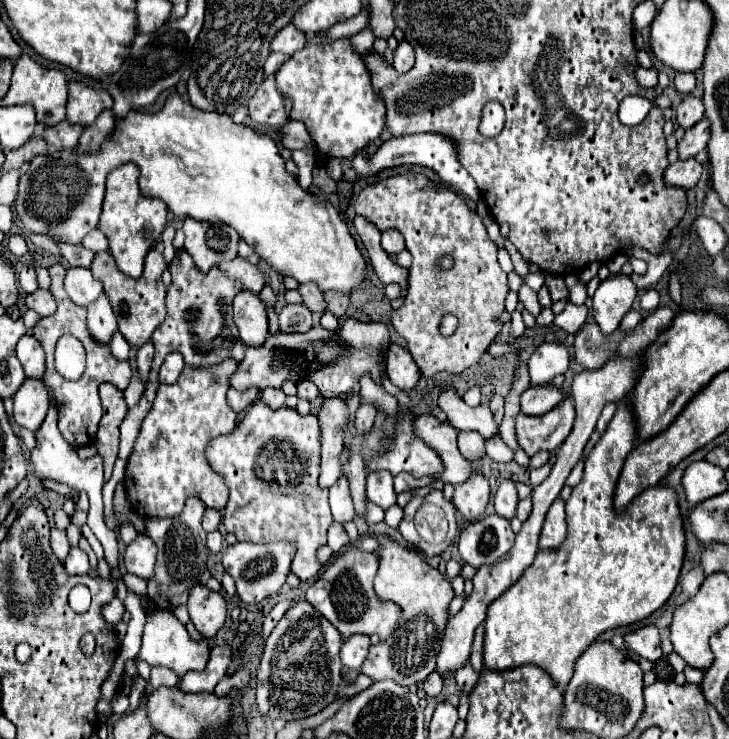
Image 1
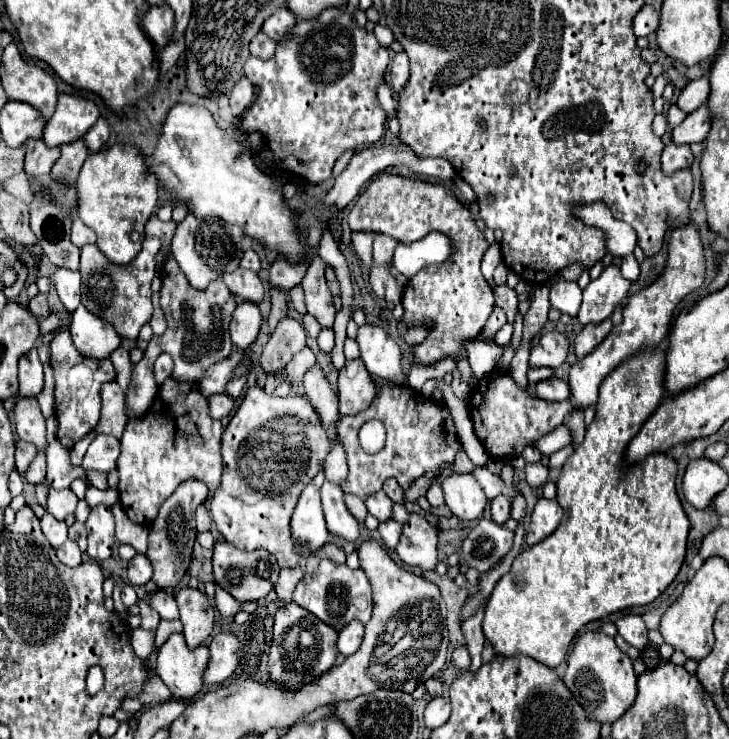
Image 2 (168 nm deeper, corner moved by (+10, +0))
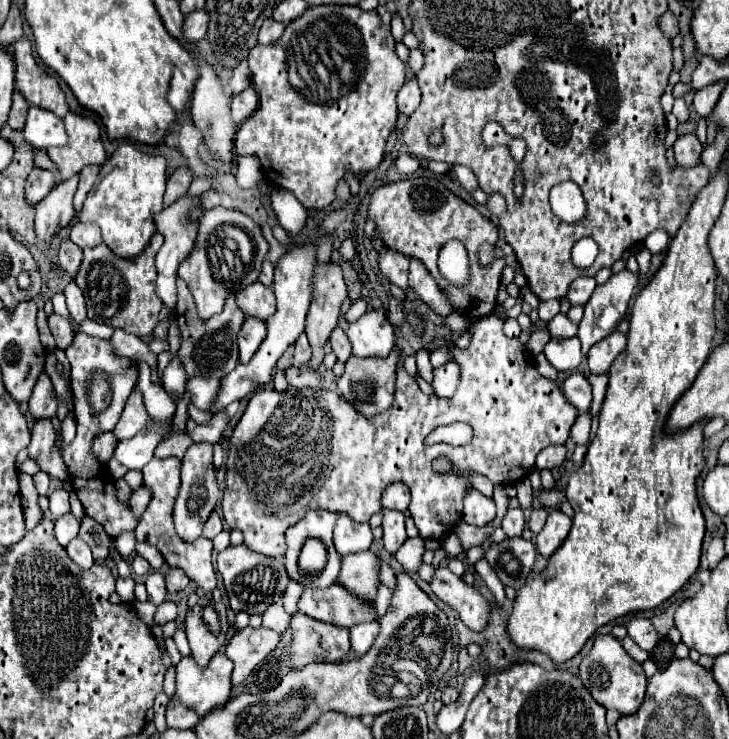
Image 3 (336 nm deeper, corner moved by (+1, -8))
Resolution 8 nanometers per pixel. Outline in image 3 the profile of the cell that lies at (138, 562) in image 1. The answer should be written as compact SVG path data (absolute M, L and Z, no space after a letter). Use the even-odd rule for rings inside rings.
M158 572L148 574L146 588L148 588L148 602L152 602L156 606L166 602L166 586L164 586L164 576L162 574L158 574Z

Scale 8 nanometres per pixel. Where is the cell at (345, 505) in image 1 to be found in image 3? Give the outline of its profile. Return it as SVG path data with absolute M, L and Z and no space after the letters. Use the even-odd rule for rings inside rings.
M338 516L334 526L334 546L340 556L368 550L372 544L372 530L368 524L354 524L348 516Z

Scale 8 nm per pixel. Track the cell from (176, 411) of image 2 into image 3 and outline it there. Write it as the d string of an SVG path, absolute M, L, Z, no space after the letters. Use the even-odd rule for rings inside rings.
M154 458L150 464L142 468L142 474L144 474L144 484L152 488L152 500L140 518L140 524L136 528L136 540L156 546L170 566L182 568L188 574L188 578L196 582L202 590L212 592L216 588L216 572L212 566L212 542L206 538L186 542L176 534L172 522L172 508L180 488L180 458L164 458L164 460Z

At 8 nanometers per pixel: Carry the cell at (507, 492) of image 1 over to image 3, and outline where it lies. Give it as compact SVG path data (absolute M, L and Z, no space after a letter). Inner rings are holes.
M514 506L508 510L508 514L504 516L502 520L502 528L506 532L508 538L516 538L516 536L522 536L524 528L526 528L526 518L524 518L524 512L522 508Z

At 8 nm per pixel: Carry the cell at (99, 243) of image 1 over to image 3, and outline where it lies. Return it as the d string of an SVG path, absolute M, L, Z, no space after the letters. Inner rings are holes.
M76 220L70 228L70 240L74 244L78 244L80 248L92 248L96 246L98 242L102 242L102 236L100 236L100 228L92 222L80 222Z

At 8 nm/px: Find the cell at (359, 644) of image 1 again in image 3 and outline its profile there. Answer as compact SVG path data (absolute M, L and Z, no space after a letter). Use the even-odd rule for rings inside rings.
M372 620L372 622L362 622L362 624L356 624L350 628L350 640L352 640L352 648L356 650L358 656L366 654L372 646L372 642L376 640L380 632L380 624L378 620Z

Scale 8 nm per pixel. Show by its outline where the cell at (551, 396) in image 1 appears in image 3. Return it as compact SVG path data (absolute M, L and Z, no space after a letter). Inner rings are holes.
M574 372L574 374L570 374L570 376L564 380L562 392L564 392L566 398L570 400L570 404L574 404L574 406L578 408L578 412L590 410L592 386L590 386L590 382L588 382L580 372Z

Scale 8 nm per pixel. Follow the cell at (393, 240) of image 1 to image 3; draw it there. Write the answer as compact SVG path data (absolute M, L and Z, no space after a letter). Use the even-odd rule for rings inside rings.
M384 248L380 252L380 270L384 274L384 278L392 284L396 284L398 288L402 288L406 294L410 290L408 286L408 264L410 264L410 258L408 256L402 256L400 252L390 252L388 248Z

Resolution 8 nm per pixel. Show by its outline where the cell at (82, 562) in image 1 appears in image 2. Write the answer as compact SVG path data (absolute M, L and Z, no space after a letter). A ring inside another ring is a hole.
M65 540L65 544L61 544L61 546L57 548L57 558L59 558L63 564L75 568L75 566L81 564L81 550L79 550L79 546L77 546L73 540Z

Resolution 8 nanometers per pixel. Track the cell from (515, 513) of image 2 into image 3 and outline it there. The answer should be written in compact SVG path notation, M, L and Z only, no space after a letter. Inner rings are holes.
M536 506L536 508L532 508L532 514L530 514L530 520L528 520L528 528L534 532L534 534L538 534L542 528L544 528L544 524L546 524L546 518L548 518L548 508L544 508L544 506Z

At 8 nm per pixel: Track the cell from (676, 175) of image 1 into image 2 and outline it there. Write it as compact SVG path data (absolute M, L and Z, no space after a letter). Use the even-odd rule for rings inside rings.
M669 144L663 150L661 156L661 170L663 174L675 174L679 170L687 170L693 162L693 154L689 150L689 146L675 146Z

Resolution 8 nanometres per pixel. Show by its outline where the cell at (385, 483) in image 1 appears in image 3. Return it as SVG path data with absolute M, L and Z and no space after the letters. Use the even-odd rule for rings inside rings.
M384 510L384 548L390 554L396 554L398 548L406 542L406 526L404 526L404 514L398 510Z

